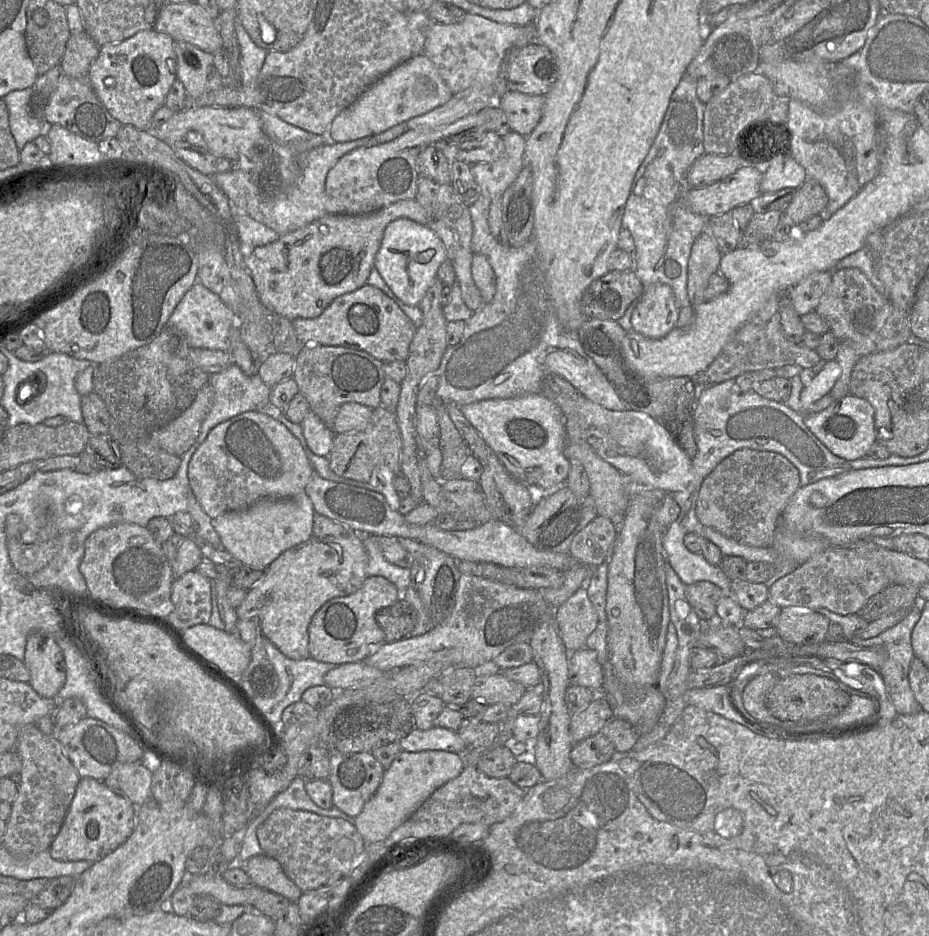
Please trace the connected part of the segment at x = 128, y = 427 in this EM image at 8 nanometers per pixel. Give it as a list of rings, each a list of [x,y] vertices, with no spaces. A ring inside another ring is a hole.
[[[165,327],[149,343],[95,366],[93,392],[103,400],[109,413],[108,434],[119,447],[121,465],[139,479],[168,480],[174,477],[180,466],[181,458],[154,444],[150,440],[150,433],[184,412],[192,404],[200,388],[209,383],[210,374],[192,363],[190,351],[191,347],[181,332]]]

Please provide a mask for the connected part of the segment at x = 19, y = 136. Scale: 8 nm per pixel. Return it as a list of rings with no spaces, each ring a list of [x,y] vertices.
[[[27,88],[12,91],[2,98],[8,110],[10,132],[19,151],[39,135],[45,135],[47,128],[44,119],[31,114],[31,95],[32,89]]]

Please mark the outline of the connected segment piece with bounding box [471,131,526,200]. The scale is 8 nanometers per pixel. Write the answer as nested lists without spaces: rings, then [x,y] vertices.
[[[510,131],[503,137],[503,143],[504,151],[498,160],[471,165],[482,198],[502,196],[525,166],[526,137]]]

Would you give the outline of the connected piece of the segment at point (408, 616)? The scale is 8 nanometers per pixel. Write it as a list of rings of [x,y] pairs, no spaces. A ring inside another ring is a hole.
[[[401,597],[392,606],[380,609],[375,618],[385,634],[385,641],[396,642],[415,628],[418,615],[415,608]]]

